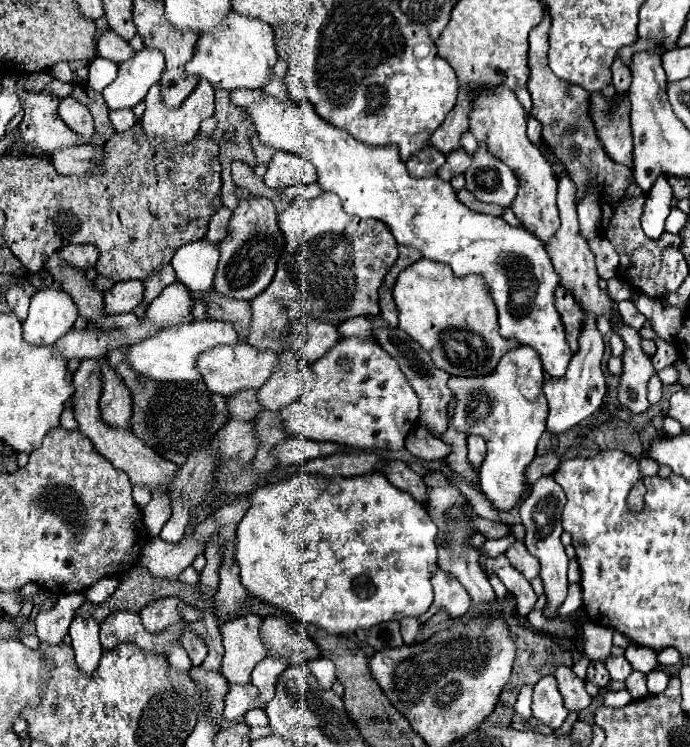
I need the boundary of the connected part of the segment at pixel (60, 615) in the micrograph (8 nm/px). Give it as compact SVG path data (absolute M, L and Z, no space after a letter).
M84 593L62 595L54 609L40 611L36 615L36 635L42 643L58 645L68 635L68 625L74 617L74 611L86 601Z

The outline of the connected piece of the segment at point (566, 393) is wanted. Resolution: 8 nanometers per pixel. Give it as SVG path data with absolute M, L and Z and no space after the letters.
M586 315L586 327L580 337L580 349L572 357L568 371L564 377L548 379L544 381L544 395L548 399L548 419L546 419L546 431L550 435L560 435L574 425L582 423L586 417L596 413L602 405L602 399L606 395L606 379L602 373L602 355L604 355L604 343L602 335L596 329L596 319Z

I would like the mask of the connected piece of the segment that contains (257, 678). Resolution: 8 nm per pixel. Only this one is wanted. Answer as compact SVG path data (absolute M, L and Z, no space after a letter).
M266 657L256 665L252 671L252 685L258 687L258 699L256 707L264 707L274 697L274 685L278 675L286 669L286 661L280 661L278 657Z

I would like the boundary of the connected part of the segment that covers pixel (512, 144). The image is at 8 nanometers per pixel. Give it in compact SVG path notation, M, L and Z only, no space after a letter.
M496 89L492 93L480 95L476 107L470 113L470 133L478 141L484 141L488 151L516 173L520 181L520 193L512 203L512 211L532 235L548 245L554 233L560 229L560 217L556 213L556 177L540 147L536 147L526 135L526 113L516 95L508 89Z

